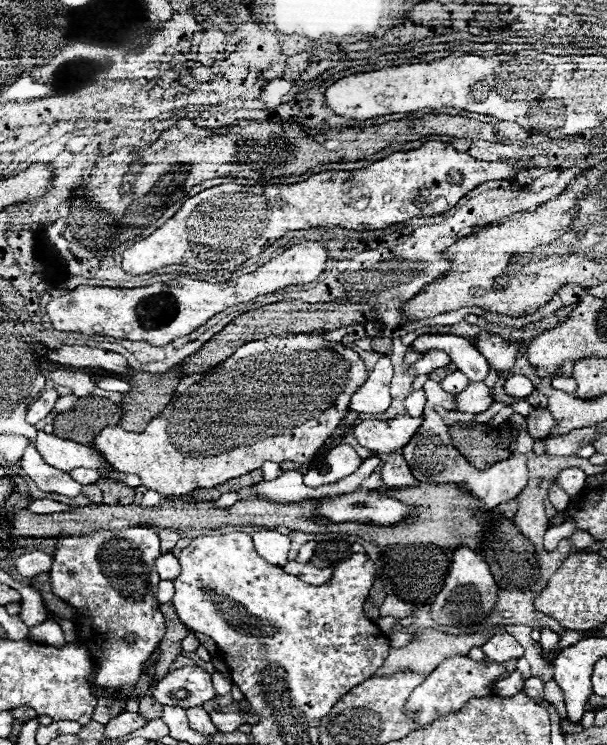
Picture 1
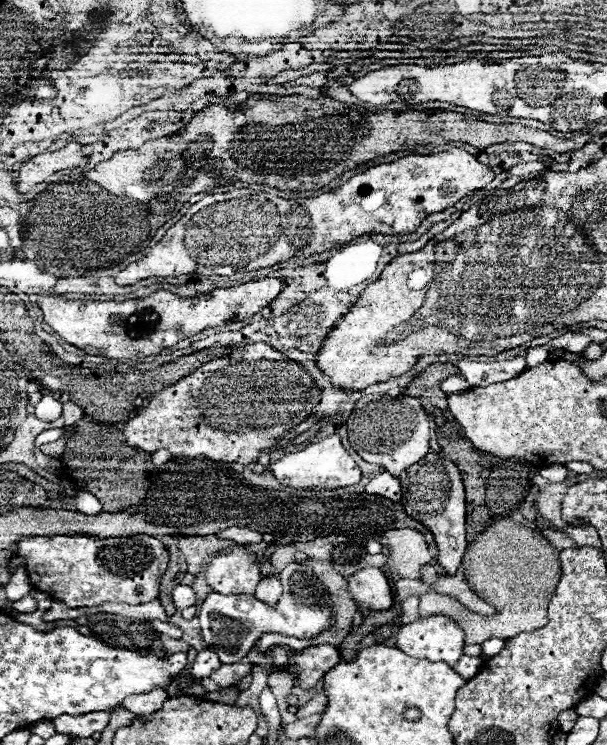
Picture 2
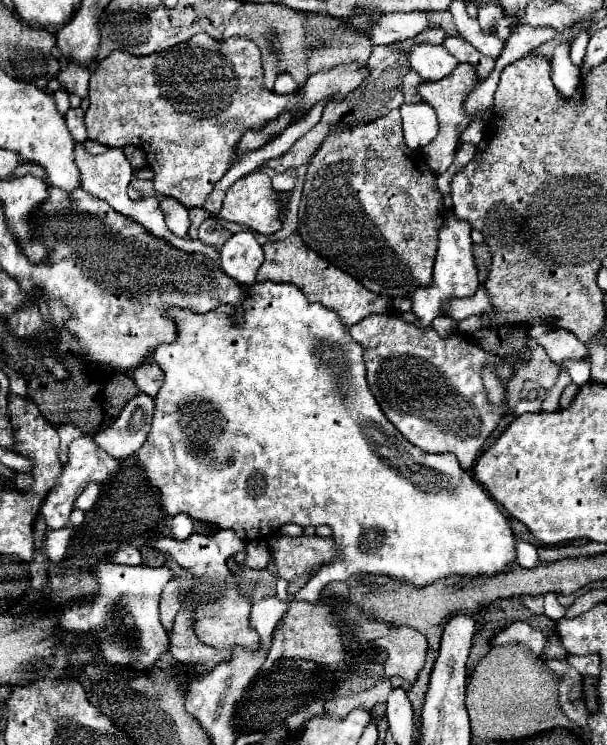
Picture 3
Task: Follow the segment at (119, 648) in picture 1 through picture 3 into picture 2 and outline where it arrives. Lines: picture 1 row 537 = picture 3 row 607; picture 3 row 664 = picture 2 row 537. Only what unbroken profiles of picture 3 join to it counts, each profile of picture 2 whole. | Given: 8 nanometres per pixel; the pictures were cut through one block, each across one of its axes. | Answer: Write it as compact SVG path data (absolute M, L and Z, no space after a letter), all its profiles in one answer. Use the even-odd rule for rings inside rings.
M146 534L120 538L26 538L16 544L16 554L24 558L34 590L46 592L52 600L62 600L70 608L100 606L104 602L144 604L156 600L160 578L168 568L166 546Z

